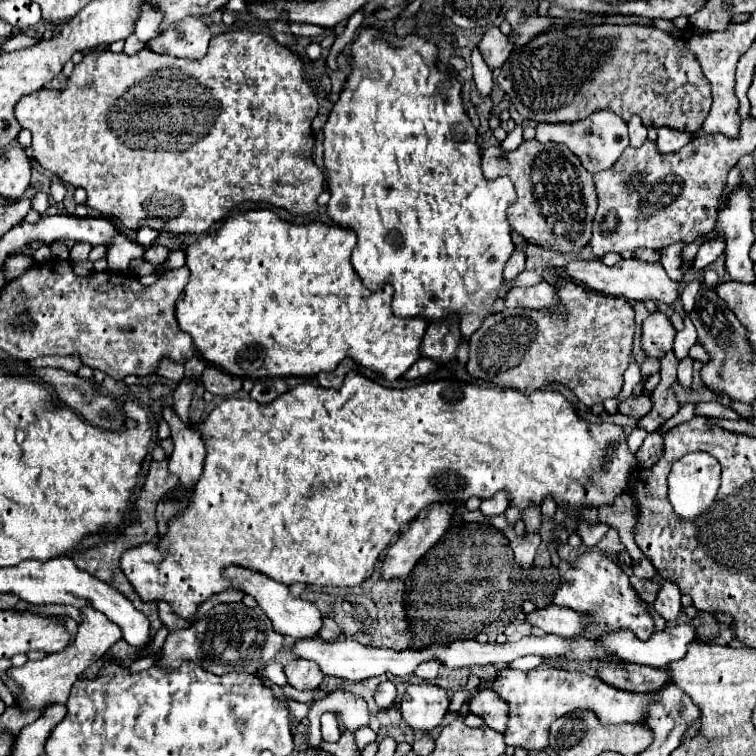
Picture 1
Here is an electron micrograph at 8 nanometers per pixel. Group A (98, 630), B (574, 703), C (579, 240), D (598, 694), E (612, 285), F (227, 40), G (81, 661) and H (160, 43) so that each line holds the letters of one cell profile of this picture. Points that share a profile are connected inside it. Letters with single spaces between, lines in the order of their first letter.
A G
B D
C
E
F
H

